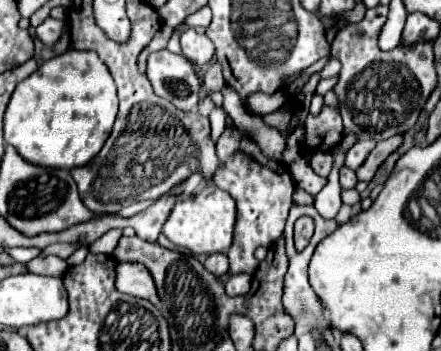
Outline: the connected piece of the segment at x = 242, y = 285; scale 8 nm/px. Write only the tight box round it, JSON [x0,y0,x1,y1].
[226,274,252,296]

